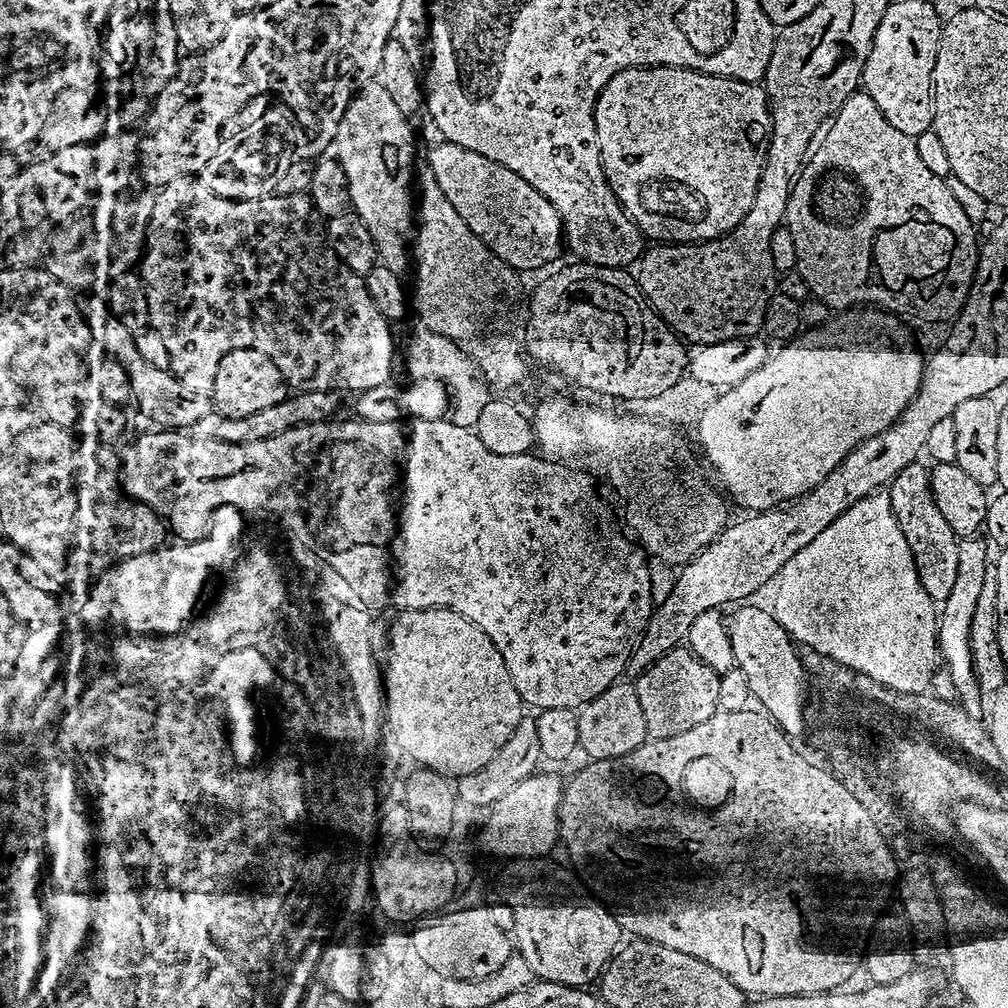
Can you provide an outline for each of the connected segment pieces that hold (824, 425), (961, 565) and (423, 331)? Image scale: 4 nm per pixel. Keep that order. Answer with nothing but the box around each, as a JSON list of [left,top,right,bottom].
[[694,310,926,513],[936,538,990,716],[404,326,490,428]]

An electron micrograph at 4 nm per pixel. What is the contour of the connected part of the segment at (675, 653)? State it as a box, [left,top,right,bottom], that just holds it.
[634,646,720,740]

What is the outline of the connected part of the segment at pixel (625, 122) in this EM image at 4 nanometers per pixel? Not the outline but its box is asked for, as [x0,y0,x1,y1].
[596,68,772,244]

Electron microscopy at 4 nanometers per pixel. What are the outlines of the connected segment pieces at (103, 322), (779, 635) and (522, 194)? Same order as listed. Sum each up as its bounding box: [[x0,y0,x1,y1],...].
[[78,294,214,430],[727,606,810,738],[427,142,566,270]]

